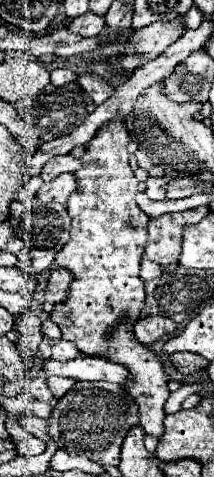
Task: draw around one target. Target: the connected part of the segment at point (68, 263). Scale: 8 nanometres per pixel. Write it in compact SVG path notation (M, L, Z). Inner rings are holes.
M114 118L86 144L82 166L74 174L78 190L66 204L72 220L70 240L56 256L56 266L70 270L74 280L70 282L66 302L54 304L50 318L60 326L62 338L72 340L82 354L98 356L128 368L132 378L128 378L124 390L138 406L144 434L160 440L164 430L162 420L166 416L162 406L170 394L168 376L162 360L132 334L132 326L140 318L146 296L140 278L140 260L148 242L146 226L150 216L136 204L138 180L128 164L128 140L122 118Z

